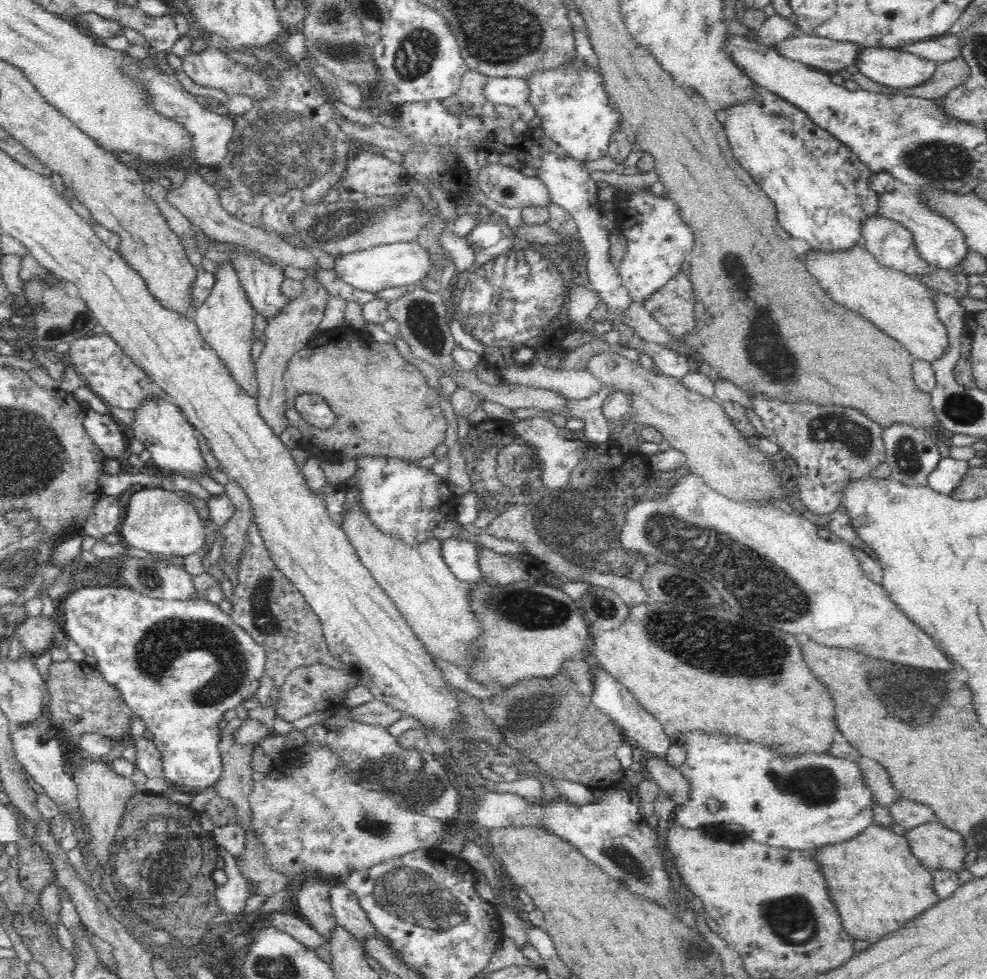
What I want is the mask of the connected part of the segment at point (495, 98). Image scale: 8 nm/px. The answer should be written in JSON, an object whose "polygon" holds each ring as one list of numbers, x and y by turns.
{"polygon":[[491,77,486,83,485,95,492,104,509,104,522,108,530,98,530,85,526,79]]}

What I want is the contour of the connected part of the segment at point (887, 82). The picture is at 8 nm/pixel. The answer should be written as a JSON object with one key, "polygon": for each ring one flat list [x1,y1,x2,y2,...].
{"polygon":[[864,47,856,60,856,66,860,73,893,90,916,88,928,82,937,68,935,61,898,48,878,47]]}

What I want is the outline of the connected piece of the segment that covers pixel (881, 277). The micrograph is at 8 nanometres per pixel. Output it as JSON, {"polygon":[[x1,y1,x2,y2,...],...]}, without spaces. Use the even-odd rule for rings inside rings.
{"polygon":[[862,244,848,253,818,254,808,249,803,266,817,278,819,285,834,302,862,315,887,336,900,342,916,359,934,363,942,359,943,354,951,348,948,327,938,316,931,289,907,274,882,266]]}

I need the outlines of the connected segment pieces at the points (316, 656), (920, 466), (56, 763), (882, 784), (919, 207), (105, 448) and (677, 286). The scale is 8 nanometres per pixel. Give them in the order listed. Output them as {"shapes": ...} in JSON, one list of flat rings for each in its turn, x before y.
{"shapes":[[[254,516,246,529,245,542,237,560,238,584,233,587,229,616,266,649,265,672,256,698,262,705,275,705,286,677,299,666,322,663,344,669,345,664,330,654,319,617,304,595,275,565]],[[898,422,882,432,884,437,886,458,885,462,890,469,889,477,904,486,929,486,930,474,938,467,942,460,940,448,932,437,922,430,916,430]],[[44,718,30,726,12,726,10,738,16,751,16,758,23,769,35,782,44,788,45,793,58,805,59,813,66,815,72,826,72,834,78,839,78,848,84,859,90,859,94,854,93,839,85,823,85,816,78,802,77,784,68,772,65,755,60,751,60,742,56,738,46,738,46,733,52,725,50,719]],[[863,757,857,764,862,769,866,785,872,789,877,804,888,807,902,798,900,790,892,785,890,773,878,761]],[[905,187,894,190,894,192,888,192,888,194,882,194,880,198,881,215,896,222,901,222,902,225,914,233,914,242,918,251,931,267,954,272,961,268,962,262,971,252,963,234,950,221,928,210,921,203,917,189]],[[90,409,83,420,83,425,87,435,109,461,120,458,126,452,124,434,120,432,120,426,114,421,112,414,98,414]],[[678,272,642,303,673,336,682,338,695,330,696,293,689,272]]]}

